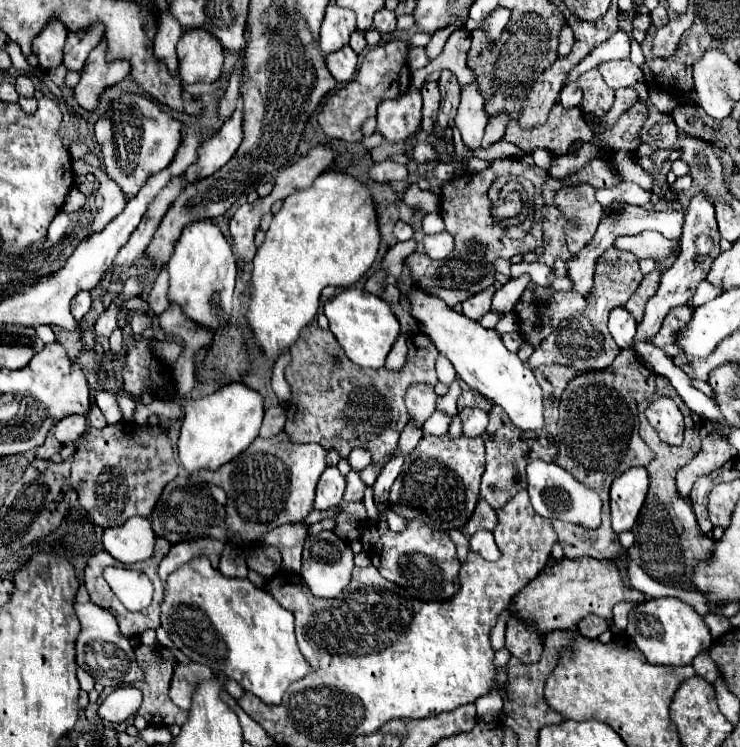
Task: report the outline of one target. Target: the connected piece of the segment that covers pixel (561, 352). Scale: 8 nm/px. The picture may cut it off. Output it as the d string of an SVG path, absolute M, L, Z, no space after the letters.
M610 247L602 253L602 257L596 261L596 273L594 273L594 289L588 295L590 307L584 313L576 313L570 319L564 319L560 327L542 341L540 349L536 349L530 359L528 367L536 369L540 365L564 365L572 367L580 373L584 371L602 371L612 365L614 357L620 353L620 347L616 345L614 337L608 331L608 315L614 307L620 307L620 301L626 301L634 295L642 281L642 273L638 267L638 259L628 251L618 251Z

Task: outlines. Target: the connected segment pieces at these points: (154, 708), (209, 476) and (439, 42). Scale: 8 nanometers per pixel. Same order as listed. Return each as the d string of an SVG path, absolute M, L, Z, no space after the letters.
M154 643L152 647L138 645L136 647L136 661L144 667L142 671L146 675L142 683L136 683L136 687L144 693L144 701L142 701L136 715L142 715L148 721L148 725L156 725L156 727L166 727L166 725L172 725L172 723L182 725L184 719L188 719L188 711L176 707L172 703L172 699L168 697L168 681L172 677L172 665L176 665L174 655L166 647L162 647L158 643Z
M282 431L272 439L256 439L240 457L220 469L200 473L208 483L222 487L228 495L226 515L228 527L234 529L238 541L254 543L260 533L276 529L284 523L296 523L314 509L314 491L326 469L328 451L318 443L296 445Z
M468 17L463 18L459 24L451 25L448 28L437 31L431 36L431 40L428 45L425 47L429 60L435 59L441 52L442 49L452 32L458 29L462 29L467 21Z

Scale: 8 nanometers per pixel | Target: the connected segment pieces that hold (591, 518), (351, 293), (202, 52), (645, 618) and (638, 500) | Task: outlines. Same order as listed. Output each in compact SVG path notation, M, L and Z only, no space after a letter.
M534 459L526 467L528 473L528 493L534 511L540 517L546 519L560 519L564 523L578 523L590 529L596 529L600 525L600 497L592 493L592 489L584 489L584 485L576 483L576 479L564 471L562 467L556 467L554 463L546 463L542 459Z
M350 287L326 301L324 315L328 317L330 331L334 333L336 341L342 345L342 349L346 351L346 355L352 363L356 363L360 367L374 367L374 369L384 367L386 355L390 353L392 343L400 335L398 319L384 299L372 295L364 289Z
M184 33L178 41L178 59L184 83L214 83L220 77L224 51L208 33Z
M676 597L650 599L644 605L636 605L628 613L628 629L626 633L634 639L638 649L646 655L646 659L654 665L690 665L694 657L712 645L712 637L708 627L690 627L696 625L700 615L688 603Z
M632 467L614 479L610 489L612 529L630 531L638 519L648 493L648 473L644 467Z

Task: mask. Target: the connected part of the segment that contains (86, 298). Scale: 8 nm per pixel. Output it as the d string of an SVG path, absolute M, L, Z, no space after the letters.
M80 291L76 295L76 301L72 301L72 315L76 321L80 321L88 309L90 309L90 303L92 303L92 297L90 297L90 291Z

